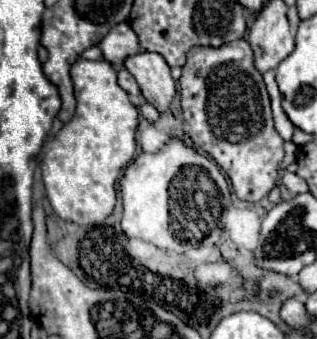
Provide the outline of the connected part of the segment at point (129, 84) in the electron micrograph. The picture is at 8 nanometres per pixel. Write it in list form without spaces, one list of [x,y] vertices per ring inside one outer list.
[[[119,69],[119,73],[117,73],[117,83],[119,83],[127,93],[139,95],[139,85],[137,85],[137,81],[133,79],[133,75],[131,75],[127,69]]]

